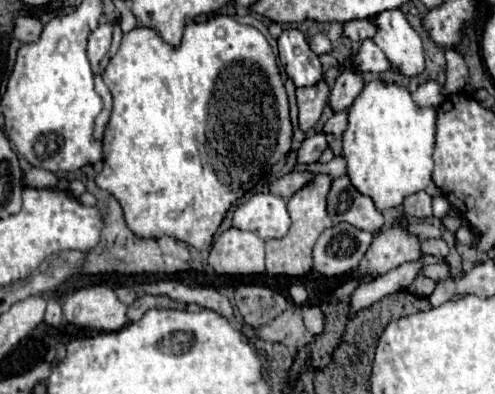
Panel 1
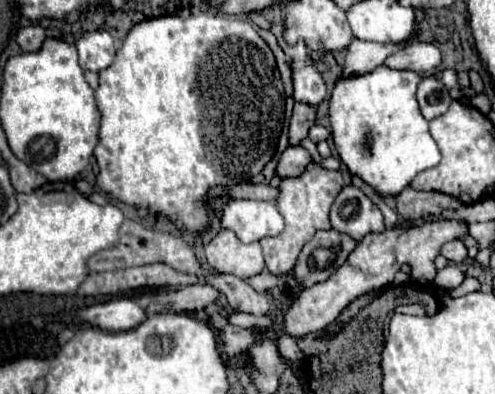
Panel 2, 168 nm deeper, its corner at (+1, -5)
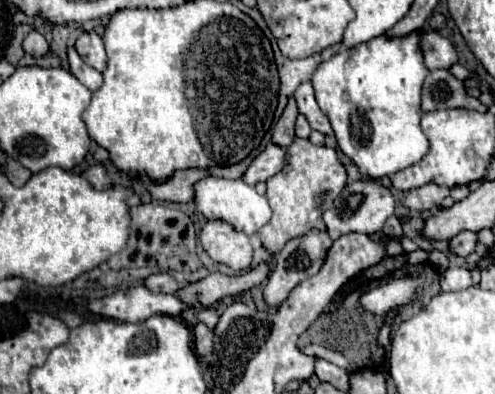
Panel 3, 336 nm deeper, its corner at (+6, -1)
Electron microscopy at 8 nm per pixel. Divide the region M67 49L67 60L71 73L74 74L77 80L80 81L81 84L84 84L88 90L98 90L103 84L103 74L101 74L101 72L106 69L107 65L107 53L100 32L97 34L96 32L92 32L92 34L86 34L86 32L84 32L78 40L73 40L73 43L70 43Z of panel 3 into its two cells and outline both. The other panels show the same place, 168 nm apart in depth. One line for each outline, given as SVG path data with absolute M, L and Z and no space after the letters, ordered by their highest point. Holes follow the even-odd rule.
M84 32L78 40L73 40L73 44L85 64L100 73L106 69L107 53L100 32L97 34L96 32L92 32L92 34Z
M70 43L67 49L67 60L71 73L74 74L77 80L80 81L81 84L84 84L88 90L98 90L103 84L103 74L88 66L88 64L85 64L82 57L78 55L73 43Z

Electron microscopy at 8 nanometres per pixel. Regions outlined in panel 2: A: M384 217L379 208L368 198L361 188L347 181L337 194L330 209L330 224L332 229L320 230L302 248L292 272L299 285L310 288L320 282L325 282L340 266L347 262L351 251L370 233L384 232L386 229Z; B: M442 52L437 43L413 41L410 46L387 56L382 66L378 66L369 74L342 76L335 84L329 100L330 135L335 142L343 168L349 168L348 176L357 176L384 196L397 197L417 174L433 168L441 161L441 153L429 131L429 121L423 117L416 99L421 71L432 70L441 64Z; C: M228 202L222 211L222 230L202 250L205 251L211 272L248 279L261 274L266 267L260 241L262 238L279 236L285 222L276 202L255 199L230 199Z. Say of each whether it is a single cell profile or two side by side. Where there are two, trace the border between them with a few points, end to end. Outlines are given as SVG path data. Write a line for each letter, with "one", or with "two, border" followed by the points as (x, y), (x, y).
A: two, border (331, 229), (348, 233), (358, 242)
B: two, border (383, 65), (393, 69), (411, 69), (419, 73)
C: two, border (222, 229), (230, 229), (244, 243), (255, 240), (259, 241)

